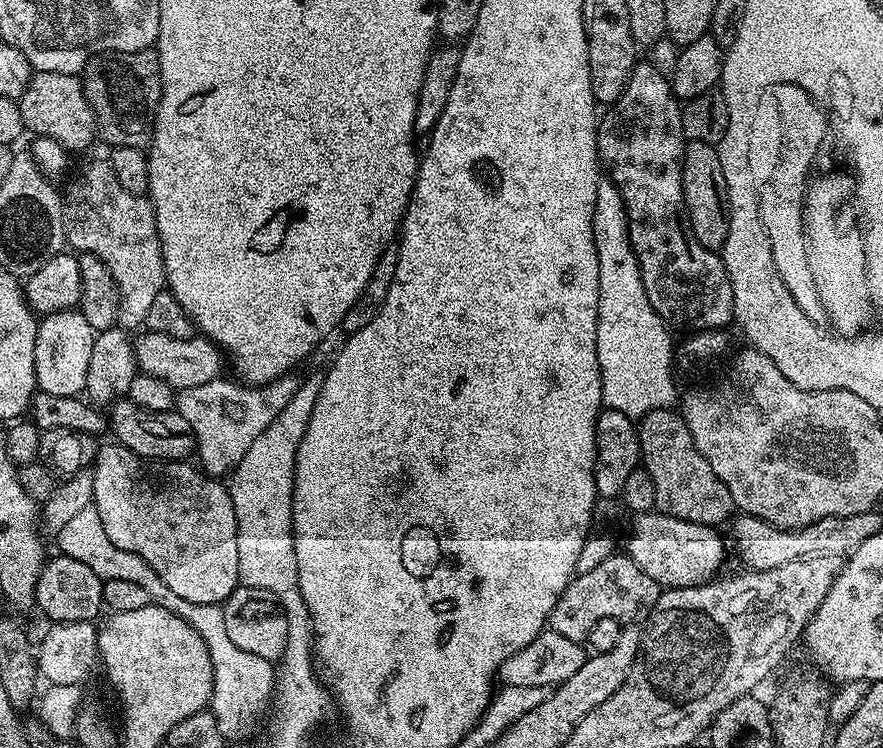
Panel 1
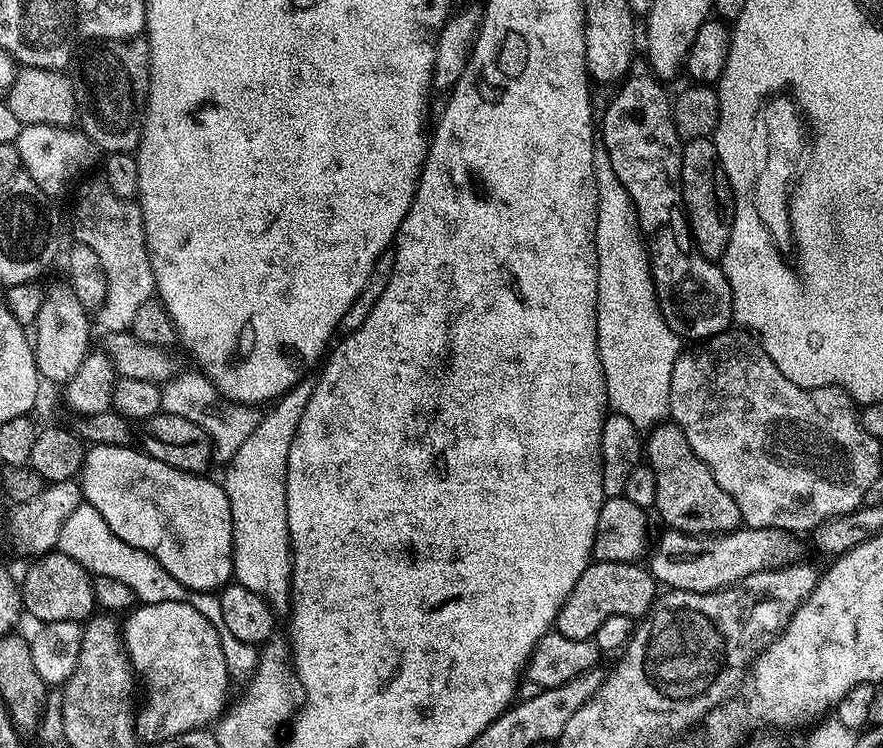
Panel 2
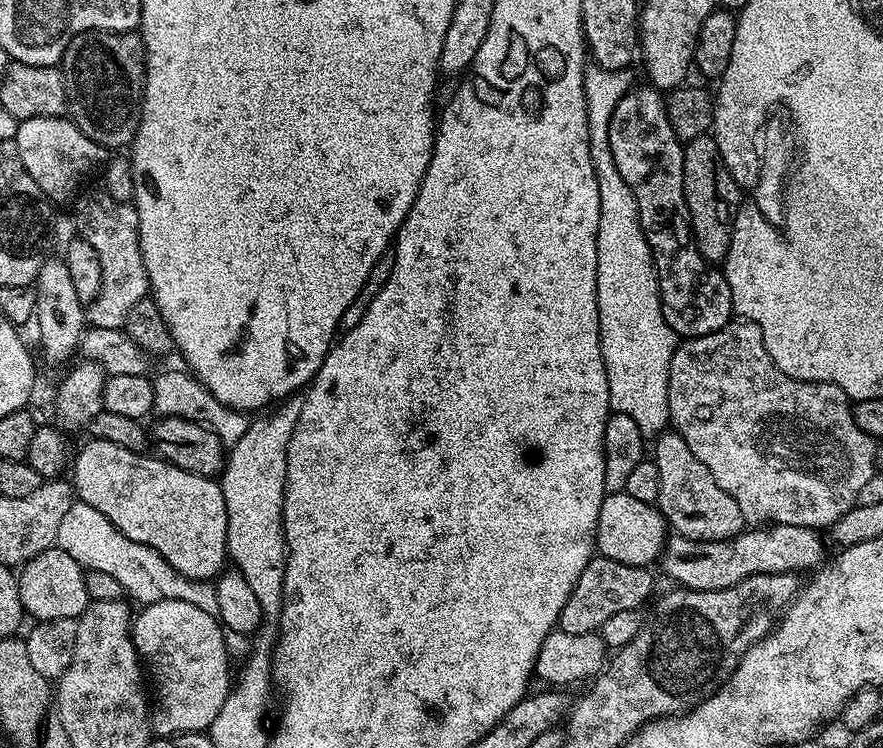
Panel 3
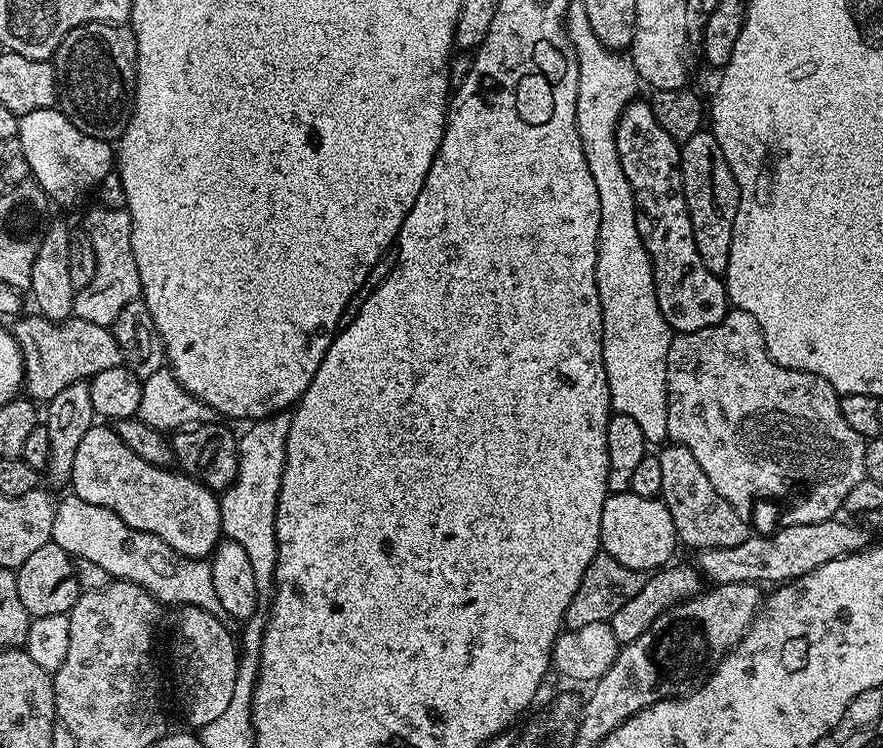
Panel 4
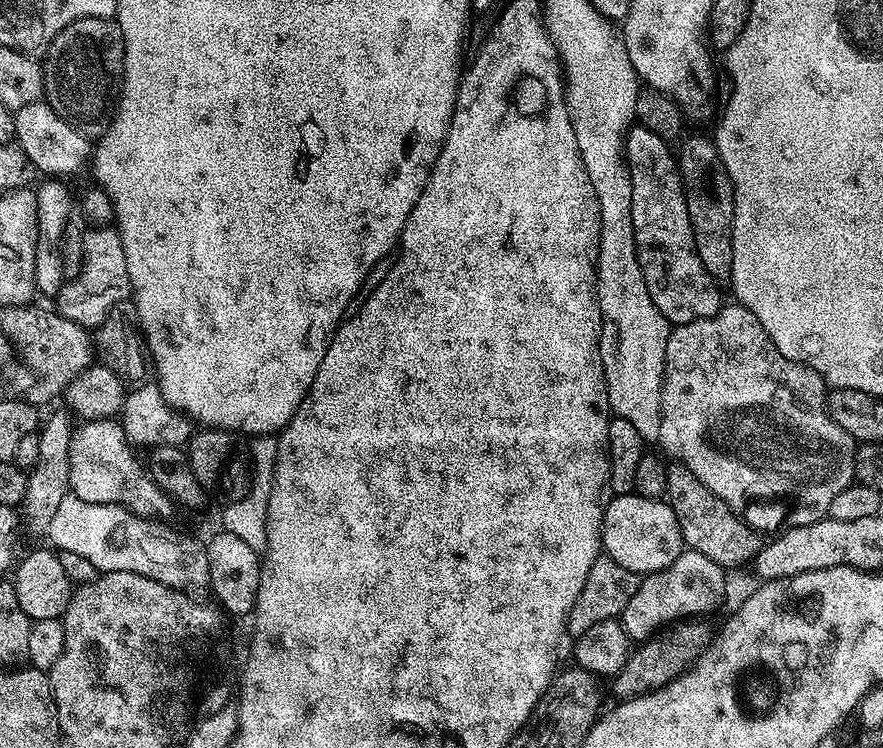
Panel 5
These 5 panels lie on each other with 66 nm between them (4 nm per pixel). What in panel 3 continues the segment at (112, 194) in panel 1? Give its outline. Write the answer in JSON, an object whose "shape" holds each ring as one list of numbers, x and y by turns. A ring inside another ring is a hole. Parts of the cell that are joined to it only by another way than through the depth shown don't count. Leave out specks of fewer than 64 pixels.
{"shape":[[103,190,86,192,75,201,76,212,80,215,79,235,98,250,98,259,102,262,102,286,87,305,86,320,93,328,123,329,130,310,150,292,146,266,142,262,136,205,114,202,114,198]]}

